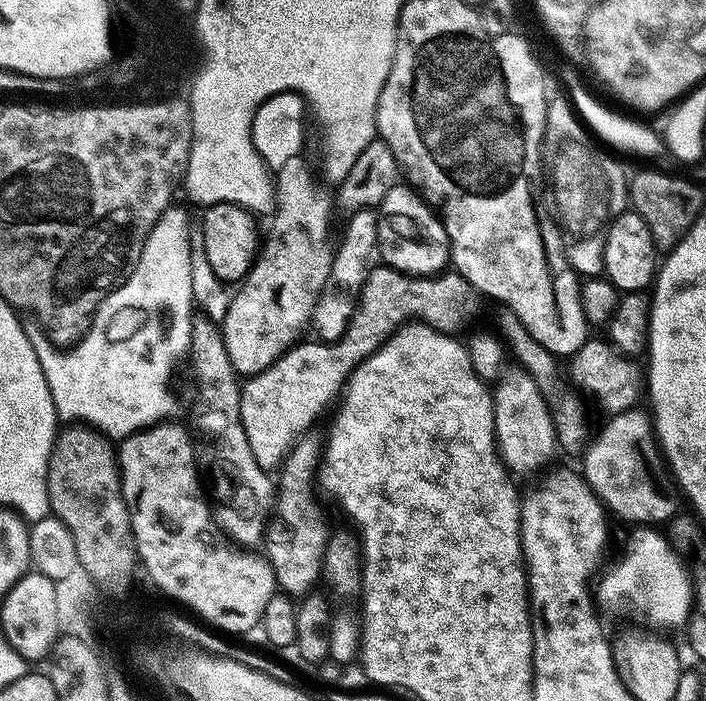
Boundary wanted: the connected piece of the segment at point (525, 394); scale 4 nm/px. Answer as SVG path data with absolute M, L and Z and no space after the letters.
M523 370L515 371L512 373L509 371L495 385L492 405L494 406L496 447L500 458L504 461L504 467L509 473L519 477L518 475L528 476L531 472L546 467L555 458L556 452L558 453L558 445L548 403L538 390L534 378Z

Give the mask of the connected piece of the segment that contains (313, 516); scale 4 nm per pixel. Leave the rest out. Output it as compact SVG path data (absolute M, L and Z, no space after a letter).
M301 442L288 453L278 475L278 495L275 497L272 525L266 528L266 559L274 570L281 593L304 598L321 579L324 571L324 547L328 545L330 527L320 513L320 506L312 497L314 477L318 472L318 448Z

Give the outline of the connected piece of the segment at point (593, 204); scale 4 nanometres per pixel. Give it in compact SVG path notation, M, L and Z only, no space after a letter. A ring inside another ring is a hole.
M561 95L548 97L544 143L540 145L540 154L543 167L552 168L551 203L560 225L566 258L576 273L591 278L601 275L604 270L604 235L608 233L608 225L629 207L629 177L626 172L624 176L623 166L615 160L617 157L611 151L592 145L592 132L577 115L569 97Z

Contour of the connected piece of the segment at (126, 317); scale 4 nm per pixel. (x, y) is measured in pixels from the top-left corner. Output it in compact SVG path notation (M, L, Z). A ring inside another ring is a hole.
M169 206L161 216L160 221L148 232L148 237L144 243L142 254L138 258L138 266L128 275L128 281L122 286L118 286L100 304L100 308L92 315L92 323L88 326L88 331L68 347L57 346L51 335L43 327L34 326L28 328L30 346L34 346L34 354L38 354L38 362L42 362L42 370L46 374L46 382L50 386L50 394L54 398L57 417L64 422L83 422L91 426L98 432L103 432L109 438L123 438L133 436L136 432L141 432L143 428L151 428L154 424L167 421L172 412L172 392L168 389L168 383L172 380L172 367L176 364L176 359L182 357L189 351L191 346L191 328L194 319L194 303L191 292L190 278L190 238L188 237L189 213L184 213L177 206Z

